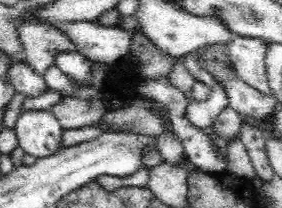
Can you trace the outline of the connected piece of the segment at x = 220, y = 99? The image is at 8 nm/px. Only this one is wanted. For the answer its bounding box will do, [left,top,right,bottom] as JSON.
[177,83,228,128]

